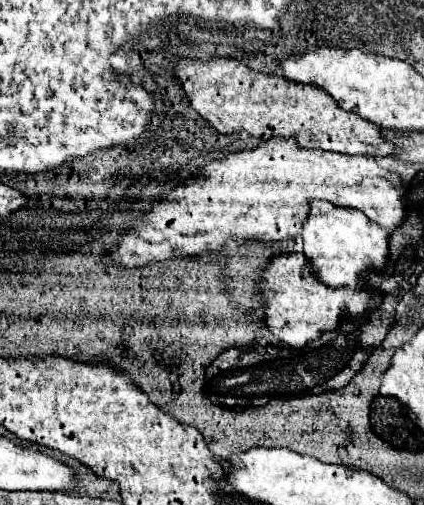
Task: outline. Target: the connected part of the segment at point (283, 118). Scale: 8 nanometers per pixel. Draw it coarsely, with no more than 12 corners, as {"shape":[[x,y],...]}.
{"shape":[[233,58],[173,76],[217,132],[391,156],[379,128],[319,86]]}

